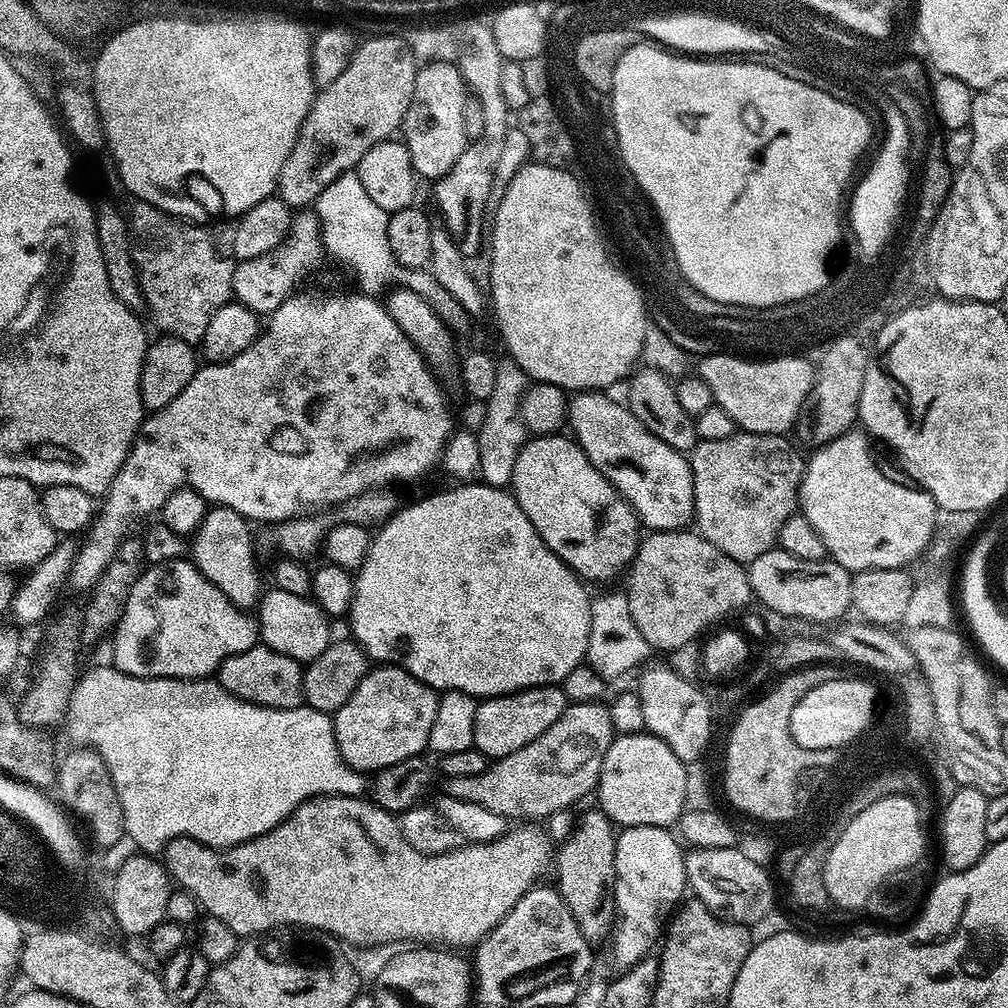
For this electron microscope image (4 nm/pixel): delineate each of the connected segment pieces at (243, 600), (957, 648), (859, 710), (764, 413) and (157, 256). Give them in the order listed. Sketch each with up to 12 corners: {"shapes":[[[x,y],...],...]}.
{"shapes":[[[209,507],[190,559],[234,606],[259,605],[249,521]],[[907,633],[933,700],[980,700],[993,689],[958,633]],[[831,684],[790,714],[798,746],[848,740],[877,712],[876,688]],[[800,354],[701,355],[698,375],[737,429],[783,436],[814,364]],[[126,216],[147,315],[193,346],[233,299],[207,227]]]}

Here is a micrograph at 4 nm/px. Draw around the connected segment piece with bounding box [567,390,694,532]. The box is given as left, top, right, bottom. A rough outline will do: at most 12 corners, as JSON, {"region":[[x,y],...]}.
{"region":[[604,390],[571,435],[645,529],[694,520],[689,457]]}

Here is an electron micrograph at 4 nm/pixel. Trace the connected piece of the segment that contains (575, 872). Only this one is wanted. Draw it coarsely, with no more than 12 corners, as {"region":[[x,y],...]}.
{"region":[[605,812],[575,821],[555,887],[597,946],[615,922],[617,833]]}

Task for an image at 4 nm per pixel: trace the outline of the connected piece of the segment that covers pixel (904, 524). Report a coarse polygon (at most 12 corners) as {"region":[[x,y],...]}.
{"region":[[863,430],[807,457],[799,511],[847,572],[919,561],[932,495]]}

